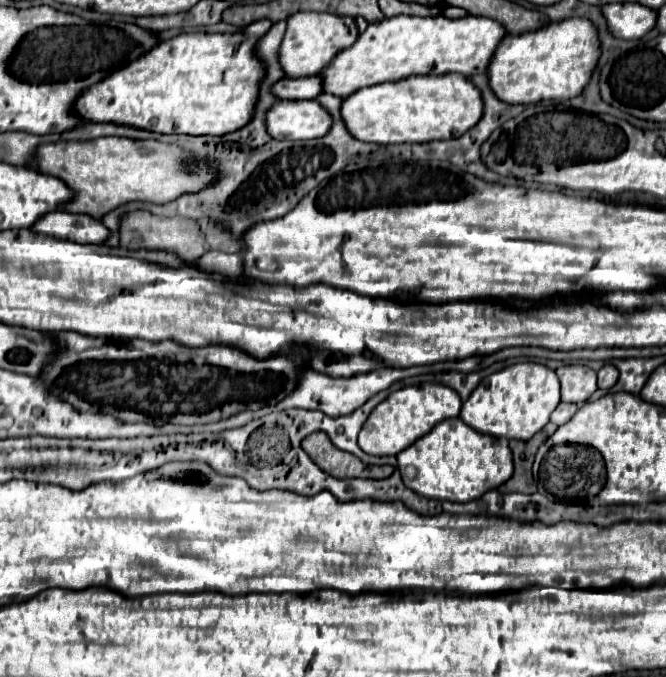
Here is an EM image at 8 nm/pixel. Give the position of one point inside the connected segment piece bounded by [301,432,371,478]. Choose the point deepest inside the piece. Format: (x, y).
(318, 446)

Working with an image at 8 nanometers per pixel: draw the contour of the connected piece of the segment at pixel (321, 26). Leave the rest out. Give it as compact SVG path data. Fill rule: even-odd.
M297 12L287 20L287 32L279 50L281 66L289 78L317 76L321 74L333 58L351 48L359 38L359 30L353 26L353 18L335 16L335 14L317 14L317 12Z

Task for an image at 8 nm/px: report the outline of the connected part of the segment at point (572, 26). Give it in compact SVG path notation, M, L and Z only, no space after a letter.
M567 18L551 22L547 28L539 28L535 32L507 36L507 40L499 44L499 52L495 52L495 60L491 62L489 84L495 96L507 104L569 100L589 86L599 56L601 40L591 20Z

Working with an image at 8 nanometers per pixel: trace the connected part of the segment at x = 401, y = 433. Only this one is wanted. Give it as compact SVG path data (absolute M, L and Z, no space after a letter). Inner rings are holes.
M423 383L418 386L407 386L397 392L391 392L367 418L365 426L359 432L359 446L367 454L375 456L395 456L417 438L425 436L435 424L447 418L455 418L461 412L459 394L439 383Z

